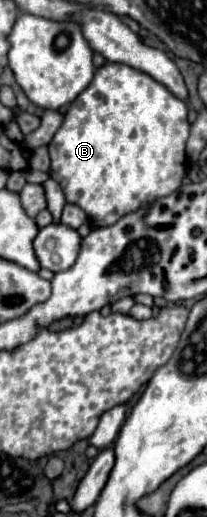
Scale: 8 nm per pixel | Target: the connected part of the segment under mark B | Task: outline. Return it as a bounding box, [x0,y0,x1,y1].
[50,63,188,227]

